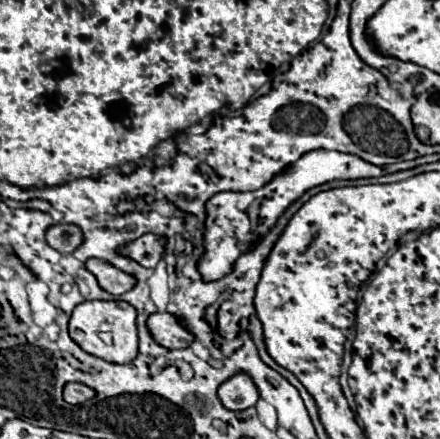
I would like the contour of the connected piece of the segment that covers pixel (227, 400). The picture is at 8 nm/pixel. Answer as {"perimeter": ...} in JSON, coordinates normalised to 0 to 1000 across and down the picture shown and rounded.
{"perimeter":[[[536,850],[523,863],[514,863],[495,882],[495,904],[500,904],[505,923],[527,936],[564,932],[564,927],[582,923],[582,913],[591,909],[586,886],[564,850]]]}

